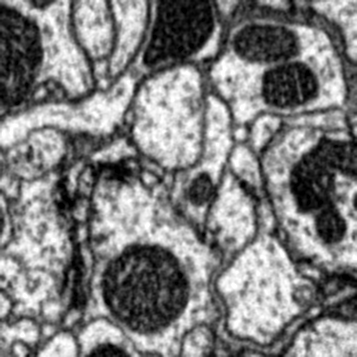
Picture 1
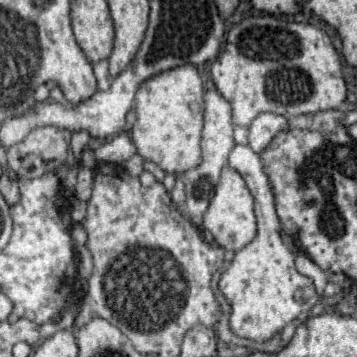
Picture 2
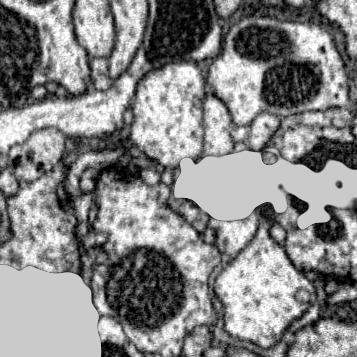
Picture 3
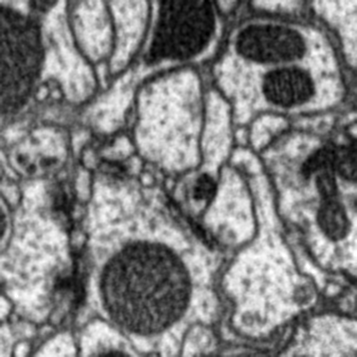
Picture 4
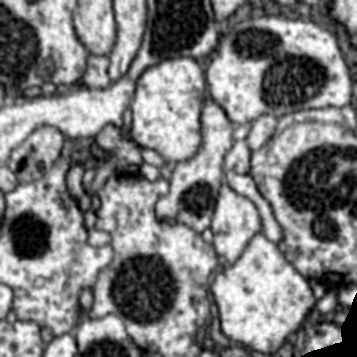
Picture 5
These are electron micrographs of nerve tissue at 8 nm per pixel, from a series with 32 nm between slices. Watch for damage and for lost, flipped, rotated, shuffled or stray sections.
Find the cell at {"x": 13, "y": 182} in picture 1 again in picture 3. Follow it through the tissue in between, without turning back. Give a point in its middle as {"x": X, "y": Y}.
{"x": 7, "y": 183}

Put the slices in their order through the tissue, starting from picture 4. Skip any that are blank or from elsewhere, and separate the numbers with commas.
4, 2, 1, 3, 5

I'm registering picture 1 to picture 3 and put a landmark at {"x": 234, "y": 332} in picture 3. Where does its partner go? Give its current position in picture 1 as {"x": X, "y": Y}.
{"x": 234, "y": 332}

